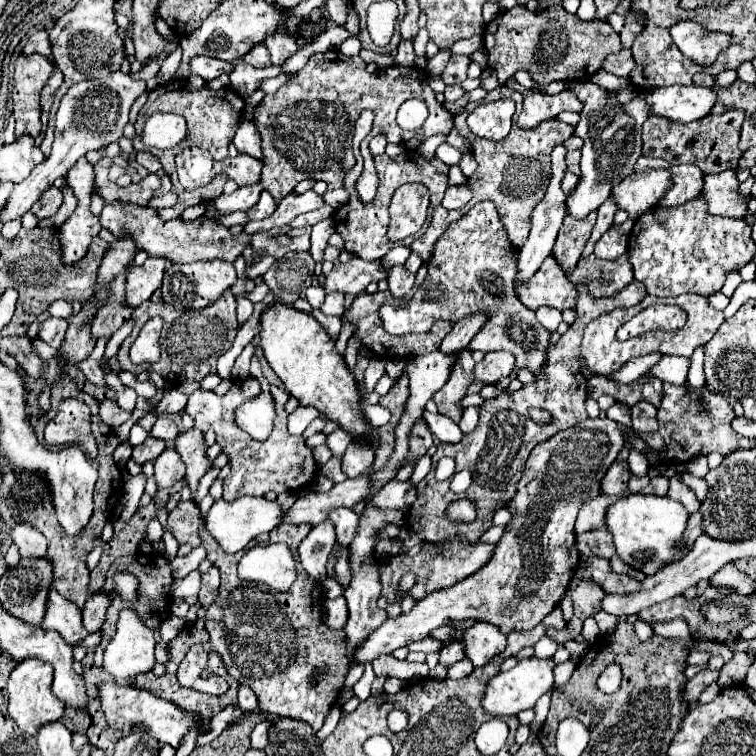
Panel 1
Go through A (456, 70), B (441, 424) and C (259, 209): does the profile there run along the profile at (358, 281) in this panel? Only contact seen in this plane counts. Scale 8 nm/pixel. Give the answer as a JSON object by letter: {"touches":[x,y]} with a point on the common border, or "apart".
{"A":"apart","B":"apart","C":"apart"}

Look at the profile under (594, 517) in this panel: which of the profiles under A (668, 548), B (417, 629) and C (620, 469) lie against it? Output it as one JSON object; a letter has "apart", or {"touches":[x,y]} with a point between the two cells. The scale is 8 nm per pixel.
{"A":{"touches":[610,504]},"B":{"touches":[580,508]},"C":{"touches":[615,494]}}

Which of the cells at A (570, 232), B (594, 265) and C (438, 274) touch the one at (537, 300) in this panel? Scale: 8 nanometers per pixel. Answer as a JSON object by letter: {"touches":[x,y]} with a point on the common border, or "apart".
{"A":{"touches":[558,264]},"B":{"touches":[570,280]},"C":{"touches":[521,301]}}

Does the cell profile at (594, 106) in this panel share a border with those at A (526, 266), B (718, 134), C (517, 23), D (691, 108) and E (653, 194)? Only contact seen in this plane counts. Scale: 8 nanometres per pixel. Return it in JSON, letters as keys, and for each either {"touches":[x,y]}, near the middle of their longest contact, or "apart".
{"A":{"touches":[565,206]},"B":{"touches":[641,134]},"C":{"touches":[581,79]},"D":{"touches":[646,104]},"E":{"touches":[620,182]}}

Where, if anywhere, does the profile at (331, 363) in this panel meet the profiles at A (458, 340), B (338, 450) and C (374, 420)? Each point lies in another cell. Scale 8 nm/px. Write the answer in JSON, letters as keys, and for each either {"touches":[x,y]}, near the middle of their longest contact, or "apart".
{"A":"apart","B":{"touches":[347,431]},"C":{"touches":[365,419]}}

